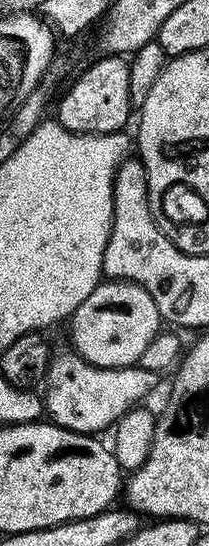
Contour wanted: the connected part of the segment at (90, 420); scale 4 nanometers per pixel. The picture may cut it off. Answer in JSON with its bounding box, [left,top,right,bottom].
[45,350,156,436]

